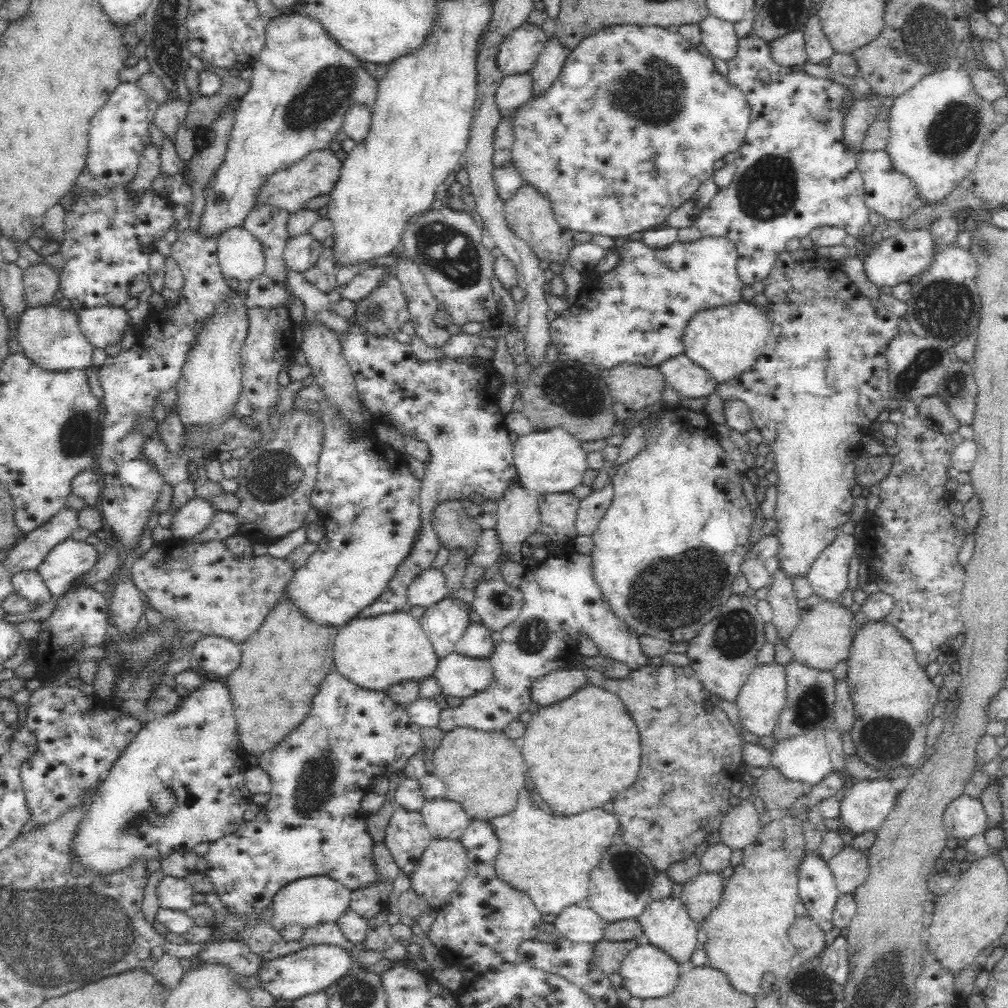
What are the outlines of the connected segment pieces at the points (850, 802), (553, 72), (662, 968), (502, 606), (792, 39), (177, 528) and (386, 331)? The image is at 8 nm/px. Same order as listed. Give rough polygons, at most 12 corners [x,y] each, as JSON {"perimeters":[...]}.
{"perimeters":[[[890,779],[854,782],[839,821],[854,835],[879,830],[901,791]],[[556,35],[547,38],[529,71],[534,96],[546,92],[570,51]],[[650,943],[632,944],[621,986],[634,998],[674,990],[679,967]],[[502,579],[475,583],[473,610],[490,631],[518,618],[523,593]],[[802,30],[769,43],[770,58],[792,68],[808,62]],[[205,498],[190,499],[172,514],[175,538],[190,538],[215,512]],[[394,270],[355,302],[352,334],[394,337],[408,299]]]}

